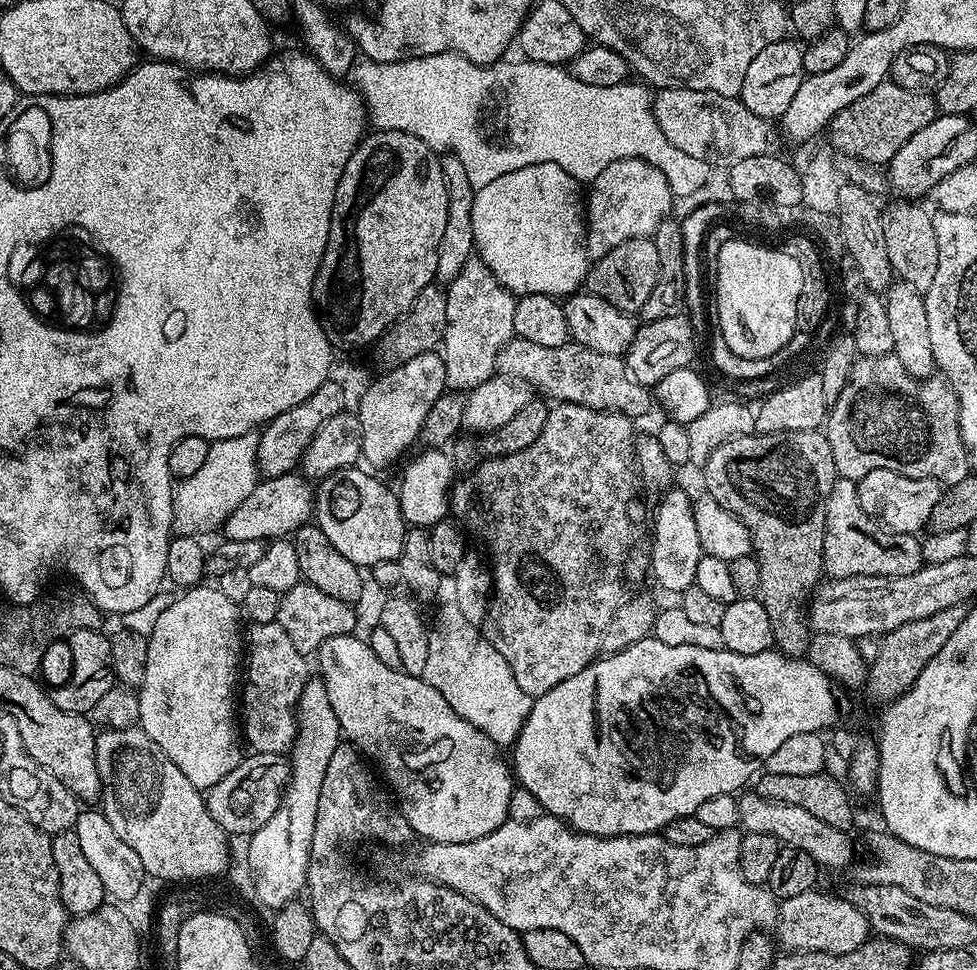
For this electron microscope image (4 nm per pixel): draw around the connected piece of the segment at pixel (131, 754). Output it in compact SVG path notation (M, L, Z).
M143 728L103 729L96 738L96 765L100 775L99 807L118 838L122 838L138 854L149 877L157 876L160 880L208 880L227 870L228 833L218 826L218 822L214 822L214 818L210 818L201 789L193 786L190 778L186 778L186 774L182 774L170 758L166 758L162 746L158 746L158 742L154 742L154 738L150 738Z

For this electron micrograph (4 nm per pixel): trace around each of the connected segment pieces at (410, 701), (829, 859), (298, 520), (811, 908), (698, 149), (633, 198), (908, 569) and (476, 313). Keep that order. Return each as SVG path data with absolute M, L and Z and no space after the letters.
M353 634L351 636L330 638L327 642L322 642L318 653L318 659L320 659L320 672L318 672L318 676L319 679L323 680L326 686L326 694L330 694L330 706L334 706L334 714L340 723L341 733L343 733L369 761L376 760L377 765L375 764L375 767L379 769L382 776L382 771L384 771L385 777L383 776L383 779L386 781L387 787L394 793L395 799L398 801L399 810L406 818L406 822L412 827L413 833L415 833L417 837L421 836L421 841L424 842L453 844L454 842L474 842L478 838L486 838L486 834L490 834L494 830L501 828L509 819L510 813L508 813L508 807L512 804L512 788L514 789L514 773L510 767L509 761L505 759L505 757L504 760L500 757L501 749L480 728L476 728L470 722L463 720L463 718L452 709L450 702L446 702L446 698L442 698L442 694L438 694L438 690L434 690L434 686L427 684L423 678L412 676L409 672L405 672L400 668L385 666L384 663L374 655L374 650L370 650L367 639L360 637L359 640L358 637L359 635Z
M754 790L745 791L739 797L739 802L739 827L744 832L770 834L775 840L780 841L781 845L806 850L806 854L810 854L810 858L814 858L814 862L824 870L844 868L851 862L851 835L838 830L838 826L829 826L826 822L821 822L818 818L814 818L814 814L801 810L799 806L786 806L786 802L770 802Z
M295 471L281 476L261 479L255 490L238 505L222 525L222 536L226 540L250 542L251 540L271 541L273 538L291 537L301 526L309 523L314 516L314 488L303 475Z
M813 890L806 894L797 894L795 898L786 898L779 901L778 904L778 933L780 932L780 940L785 945L783 946L788 950L799 950L801 952L825 952L826 954L850 954L850 950L858 950L858 946L862 946L870 938L870 929L868 927L868 919L866 914L862 914L862 910L858 906L854 906L851 899L840 896L827 896L826 893L820 892L821 890Z
M662 88L652 97L652 113L666 138L678 150L690 154L690 158L702 158L709 162L725 160L725 165L736 164L742 158L767 156L776 144L776 132L771 123L763 120L758 114L746 110L746 106L739 98L714 94L706 90L690 90L689 88Z
M626 158L610 162L598 178L590 181L586 192L586 247L589 261L600 260L614 246L630 242L630 238L653 237L663 220L673 215L674 197L666 174L644 160Z
M837 478L826 498L824 572L829 577L901 576L914 574L925 563L921 541L911 532L890 532L862 510L855 480Z
M473 258L458 270L458 274L446 285L446 330L442 355L446 366L446 385L449 389L467 394L482 382L497 375L496 359L514 336L514 306L517 297L500 285L498 278L478 258Z

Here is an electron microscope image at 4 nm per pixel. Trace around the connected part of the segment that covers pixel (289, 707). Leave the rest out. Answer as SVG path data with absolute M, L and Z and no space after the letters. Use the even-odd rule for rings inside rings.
M249 623L246 628L246 667L243 669L242 684L242 736L247 747L252 752L279 752L287 753L296 740L298 725L296 723L296 705L300 702L300 695L308 685L310 673L305 653L290 642L286 630L282 630L280 624L253 624Z

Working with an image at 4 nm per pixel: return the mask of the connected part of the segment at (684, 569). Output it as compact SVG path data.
M682 489L668 492L656 508L656 525L652 528L652 560L650 556L650 576L653 576L668 592L683 594L696 582L696 571L701 558L700 543L694 530L694 500Z

